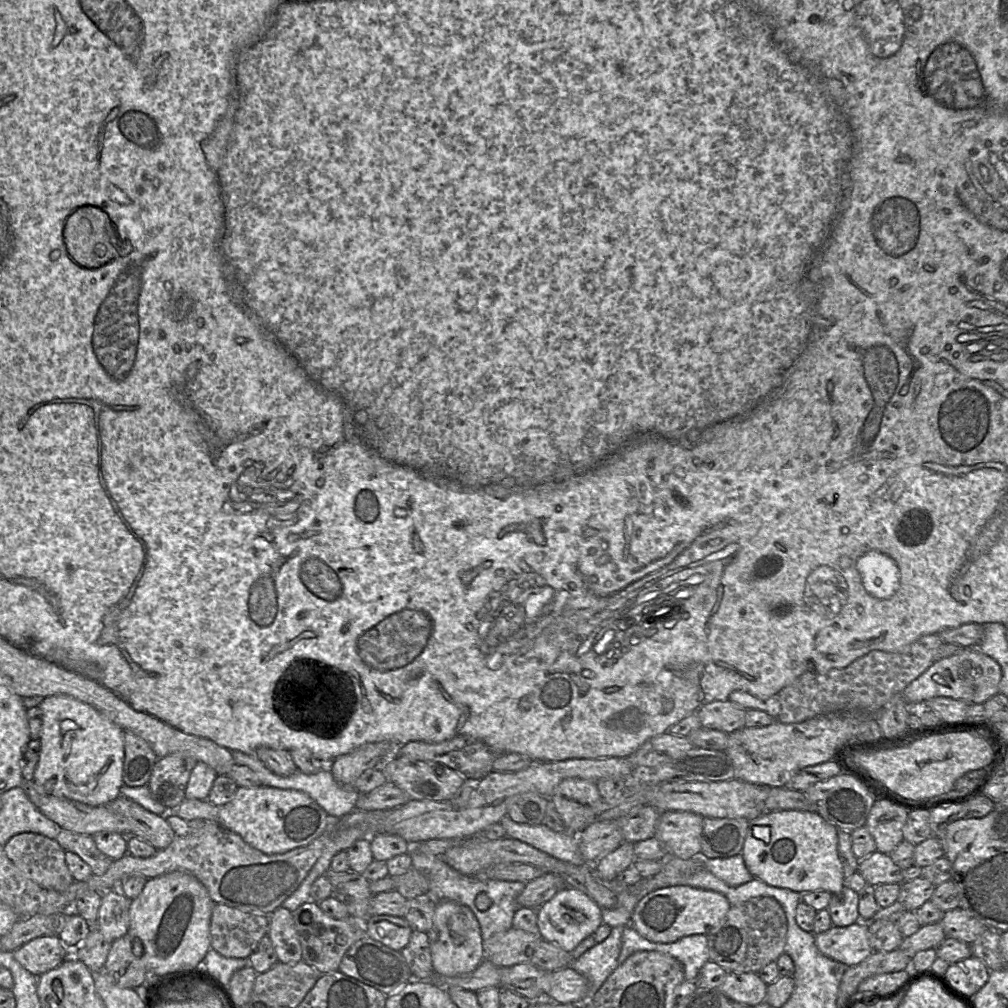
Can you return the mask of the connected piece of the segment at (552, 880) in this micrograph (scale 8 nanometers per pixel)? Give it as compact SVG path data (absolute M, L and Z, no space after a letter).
M545 873L526 883L517 897L519 907L538 908L550 900L557 892L567 887L561 877L553 873Z

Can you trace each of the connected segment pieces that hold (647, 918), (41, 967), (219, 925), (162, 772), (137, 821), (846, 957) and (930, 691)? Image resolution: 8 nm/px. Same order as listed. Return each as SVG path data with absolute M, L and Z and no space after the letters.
M684 885L665 887L648 893L637 903L629 925L649 941L671 943L689 935L708 935L731 907L729 900L715 891Z
M58 935L37 937L25 943L12 953L19 964L36 976L40 976L54 969L68 958L74 958L67 955L67 947L62 943Z
M216 904L210 920L210 946L225 957L248 958L267 934L268 926L267 915Z
M171 754L158 759L151 771L147 786L152 797L167 809L185 799L185 790L197 760L182 754Z
M122 796L116 797L103 806L126 823L127 834L149 843L156 850L168 847L176 837L164 816L151 813Z
M863 921L846 927L832 925L827 931L815 934L815 944L823 955L846 967L858 965L873 953L868 922Z
M969 647L960 653L933 662L904 689L902 696L912 707L921 707L928 700L940 696L960 699L968 704L984 704L999 693L1001 678L1002 669L995 659L982 653L978 648Z

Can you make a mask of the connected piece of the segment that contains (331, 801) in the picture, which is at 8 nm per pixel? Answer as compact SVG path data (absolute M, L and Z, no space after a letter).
M231 751L231 754L236 765L247 766L257 774L262 786L306 793L326 811L331 820L339 819L356 808L356 802L360 793L355 786L345 786L338 783L331 773L329 764L325 765L325 768L316 774L306 775L296 768L292 775L281 777L268 770L255 754L245 754L239 751Z

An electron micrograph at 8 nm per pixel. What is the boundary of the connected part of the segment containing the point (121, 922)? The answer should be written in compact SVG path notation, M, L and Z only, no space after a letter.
M119 888L102 894L94 926L111 943L128 933L130 901Z

